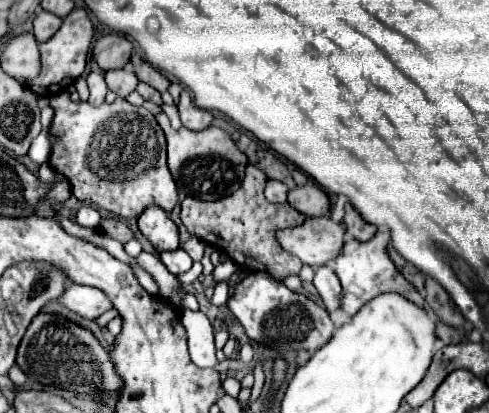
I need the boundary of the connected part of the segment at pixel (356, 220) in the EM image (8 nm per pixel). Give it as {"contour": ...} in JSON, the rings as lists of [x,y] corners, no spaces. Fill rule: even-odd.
{"contour":[[[350,203],[344,205],[344,211],[346,211],[344,223],[346,223],[346,231],[348,231],[350,237],[354,237],[354,239],[358,239],[358,241],[366,241],[366,239],[370,239],[370,237],[376,233],[376,227],[370,225],[370,223],[366,223],[366,221],[360,217],[360,213],[358,213]]]}

